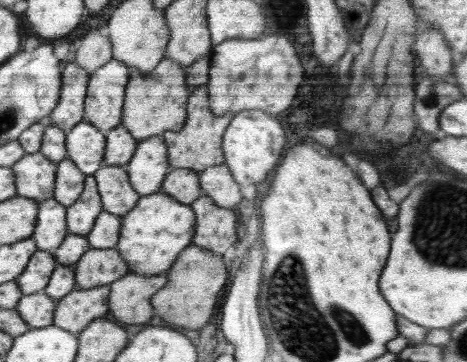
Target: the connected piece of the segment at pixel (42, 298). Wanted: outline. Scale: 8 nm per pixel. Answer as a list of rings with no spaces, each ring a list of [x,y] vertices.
[[[44,290],[23,296],[17,304],[17,311],[31,328],[48,327],[55,318],[58,300],[48,296]]]

